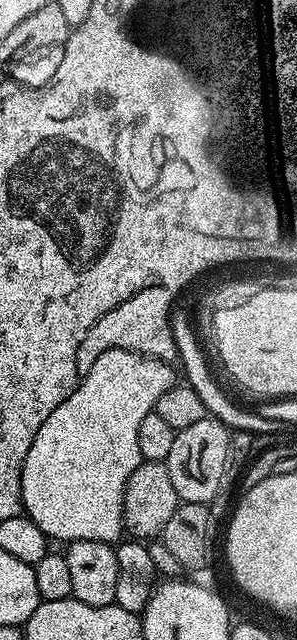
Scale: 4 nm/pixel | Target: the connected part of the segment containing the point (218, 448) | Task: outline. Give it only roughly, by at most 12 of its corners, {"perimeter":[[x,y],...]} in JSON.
{"perimeter":[[214,416],[176,430],[166,462],[181,502],[208,505],[228,467]]}

